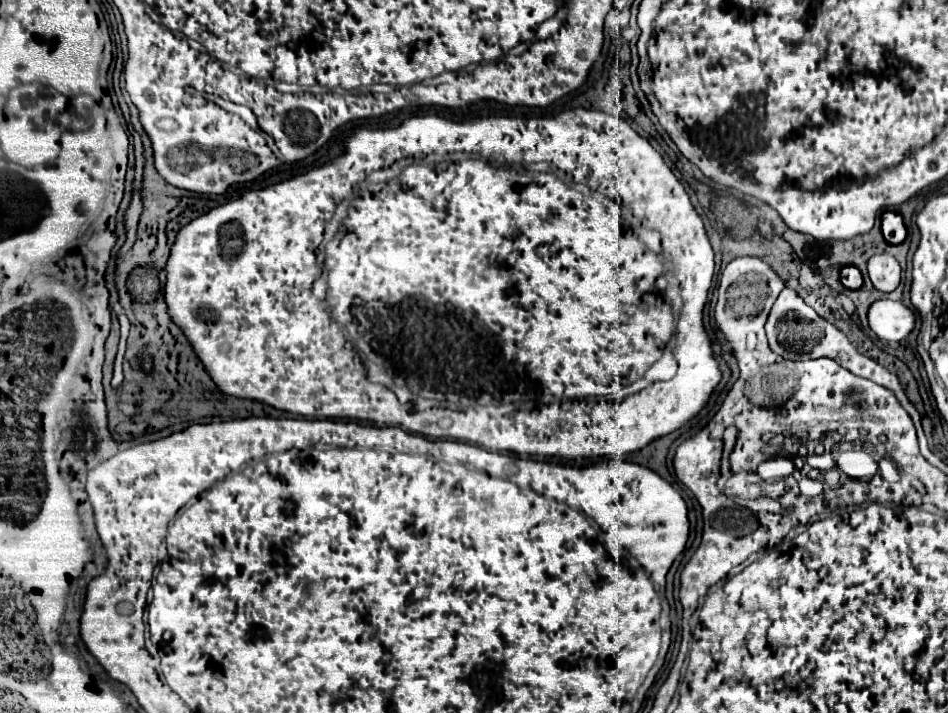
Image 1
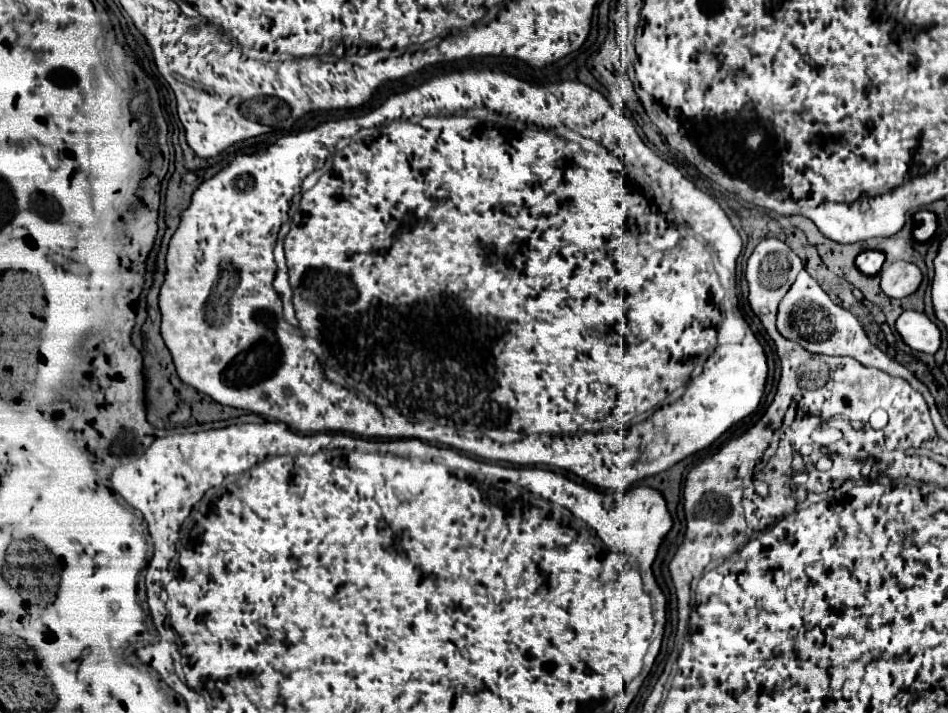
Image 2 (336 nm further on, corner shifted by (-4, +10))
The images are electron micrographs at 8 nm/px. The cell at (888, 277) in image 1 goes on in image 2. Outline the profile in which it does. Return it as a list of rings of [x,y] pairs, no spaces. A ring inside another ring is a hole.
[[[892,262],[882,268],[880,278],[884,294],[888,294],[890,298],[904,298],[916,292],[922,282],[922,272],[912,262]]]

